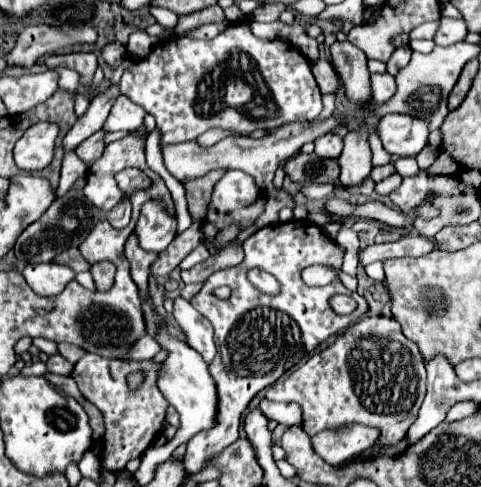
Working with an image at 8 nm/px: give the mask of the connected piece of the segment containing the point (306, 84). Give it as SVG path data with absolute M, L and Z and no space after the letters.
M231 25L229 29L225 29L221 35L217 35L215 39L187 39L187 37L173 37L169 41L161 41L157 43L155 51L151 51L147 57L143 57L141 61L135 61L121 77L119 81L121 85L121 93L127 95L133 103L141 105L147 113L151 113L157 121L157 127L161 129L161 143L179 143L179 141L189 141L189 139L197 139L201 133L213 129L213 127L219 127L219 129L225 129L225 131L235 131L237 135L249 135L251 131L255 129L275 129L275 127L281 127L283 123L293 123L293 121L311 121L315 119L319 113L321 113L321 93L319 93L319 87L315 83L315 77L311 73L311 65L309 65L309 59L297 51L297 47L293 47L291 43L285 43L281 39L259 39L255 37L249 27L245 25Z

